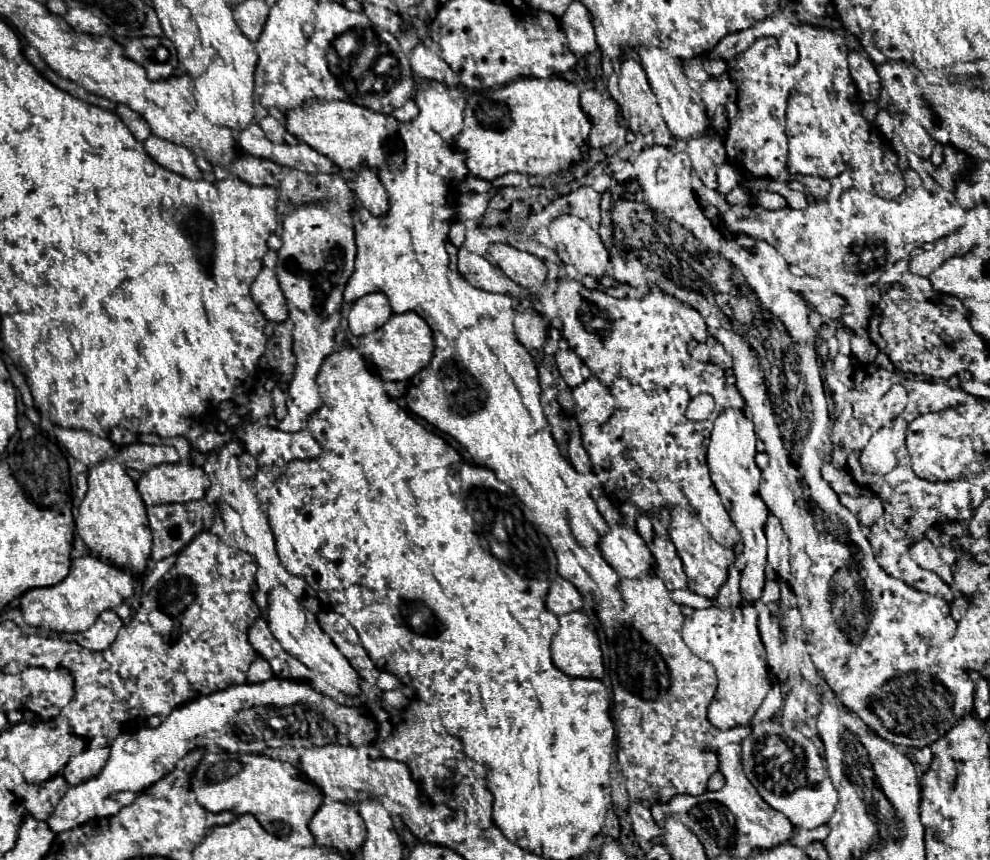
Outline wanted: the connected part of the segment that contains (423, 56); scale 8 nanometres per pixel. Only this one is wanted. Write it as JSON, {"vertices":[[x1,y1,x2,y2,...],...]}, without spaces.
{"vertices":[[424,44,414,46,408,60,410,60,412,70,424,80,436,80,436,82,446,84,446,86,460,84,460,78,446,66,446,62,440,58,440,54,426,48]]}

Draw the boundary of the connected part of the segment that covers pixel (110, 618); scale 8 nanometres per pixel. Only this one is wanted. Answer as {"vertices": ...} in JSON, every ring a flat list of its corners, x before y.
{"vertices":[[104,610,98,614,94,624,86,632,72,634,70,640,82,644,82,648,86,648,86,650,104,650,112,644,120,626,122,626,122,622,110,610]]}

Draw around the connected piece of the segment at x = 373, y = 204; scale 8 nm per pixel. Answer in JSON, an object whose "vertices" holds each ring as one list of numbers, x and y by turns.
{"vertices":[[360,168,354,182,352,182,352,190,358,198,358,204,372,212,374,216,382,216,388,210,388,192,382,186,378,172,374,168]]}

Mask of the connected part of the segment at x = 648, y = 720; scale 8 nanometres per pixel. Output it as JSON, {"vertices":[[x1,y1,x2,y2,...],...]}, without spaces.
{"vertices":[[642,574,638,578,628,578,628,580,620,580,620,588,622,588,622,598,624,598,624,608,610,608,610,606,602,606,598,616,602,620,602,628,604,628,604,634,608,636,608,646,610,646,610,658,612,658,612,694,614,694,614,706,616,706,616,714,614,714,614,732,618,736,618,768,624,776,624,782,626,782,626,790,628,790,628,798,630,802,666,802,670,798,674,798,676,794,700,794,704,788,706,788,706,780,718,770,718,756,714,750,706,750,706,752,712,752,712,754,700,754,704,748,708,748,712,742,741,742,744,738,750,734,751,727,749,725,738,725,730,729,718,729,716,728,716,734,714,734,714,740,712,740,712,732,714,732,714,726,708,722,706,718,706,706,714,694,714,688,716,688,716,674,714,674,714,668,694,656,688,646,684,644,684,640,680,638,680,628,682,628,682,612,680,608,674,604,672,600,672,594,670,590,664,586,664,582,654,576,654,574]]}

